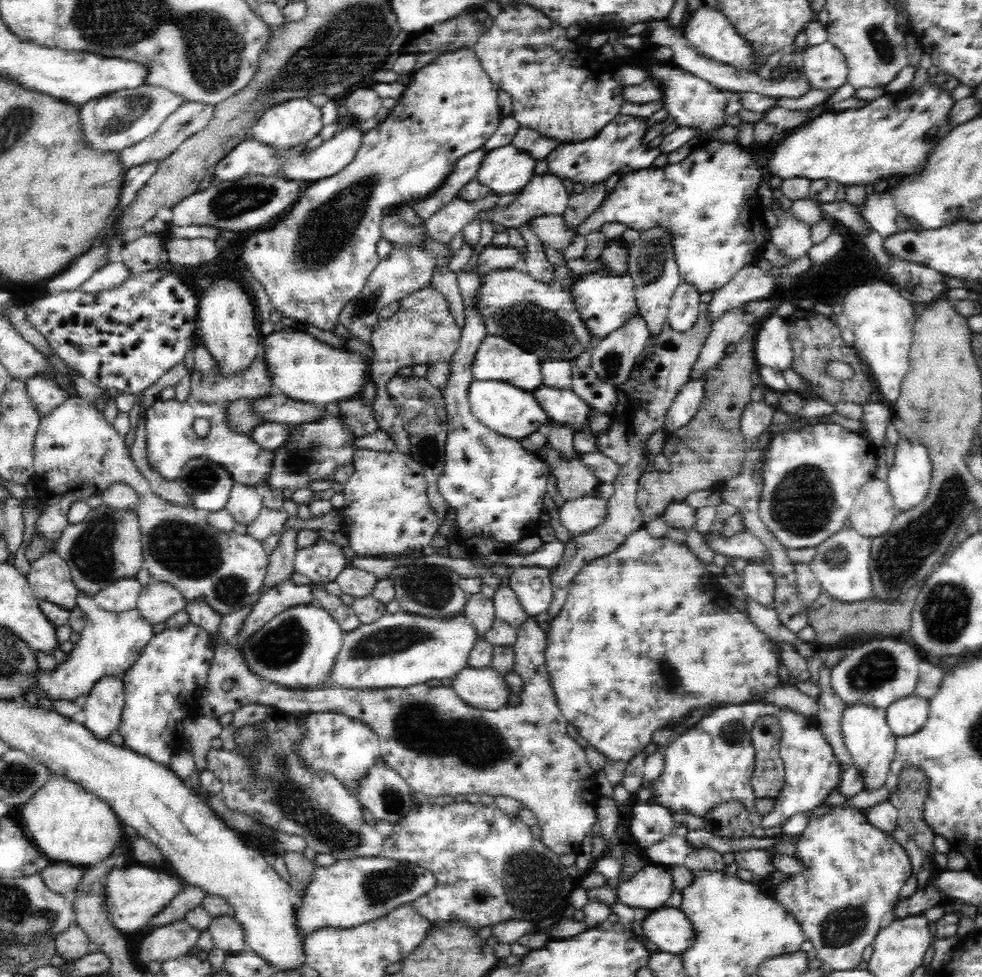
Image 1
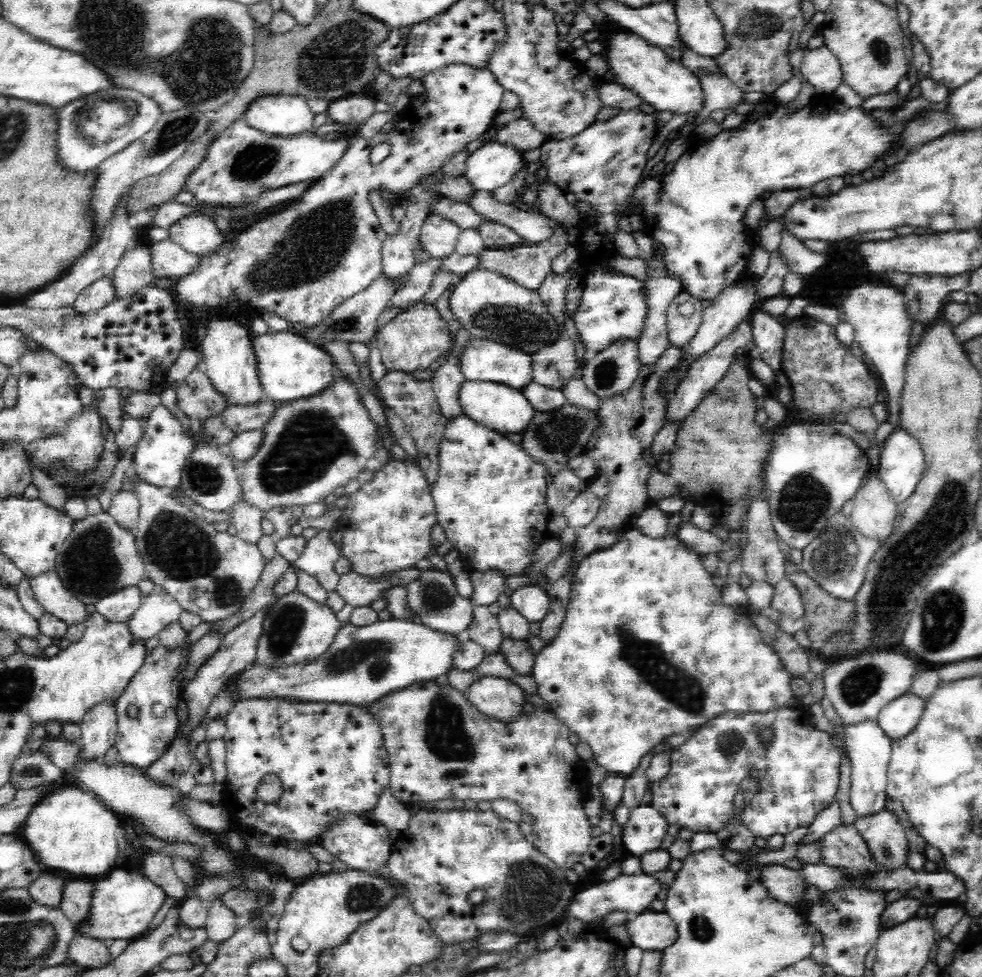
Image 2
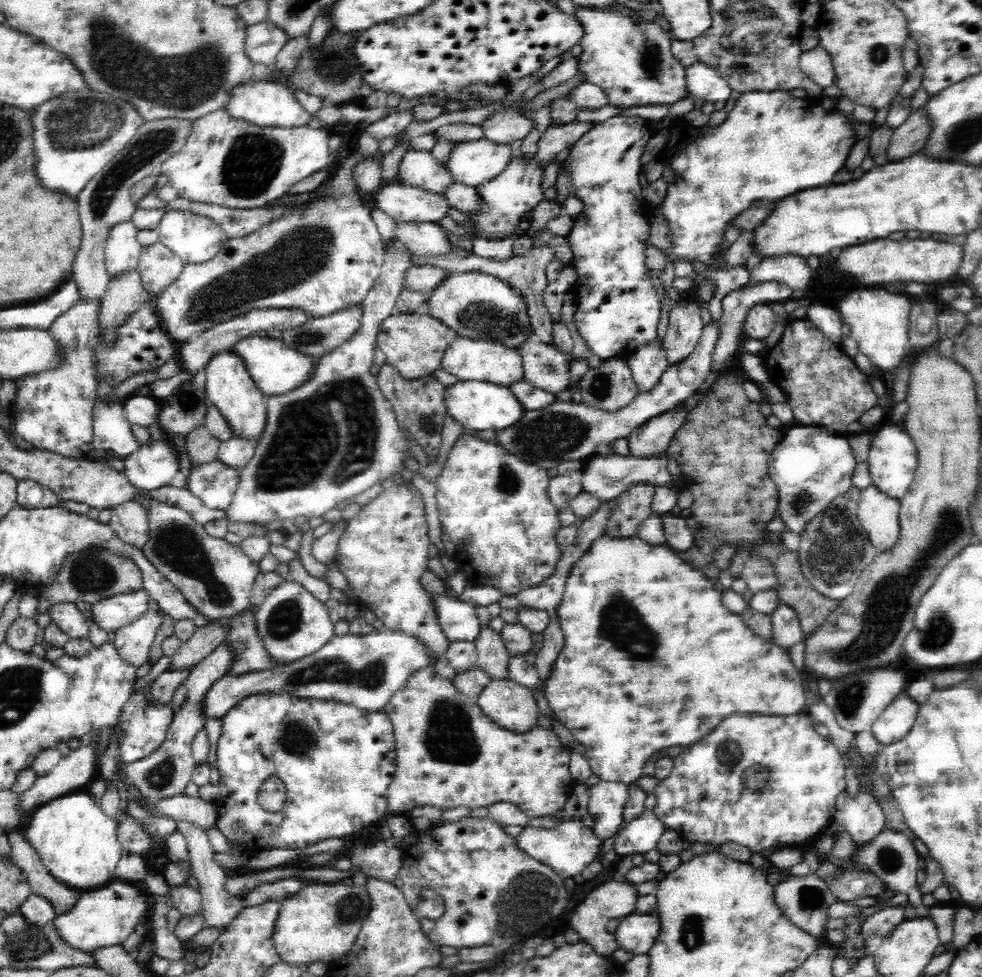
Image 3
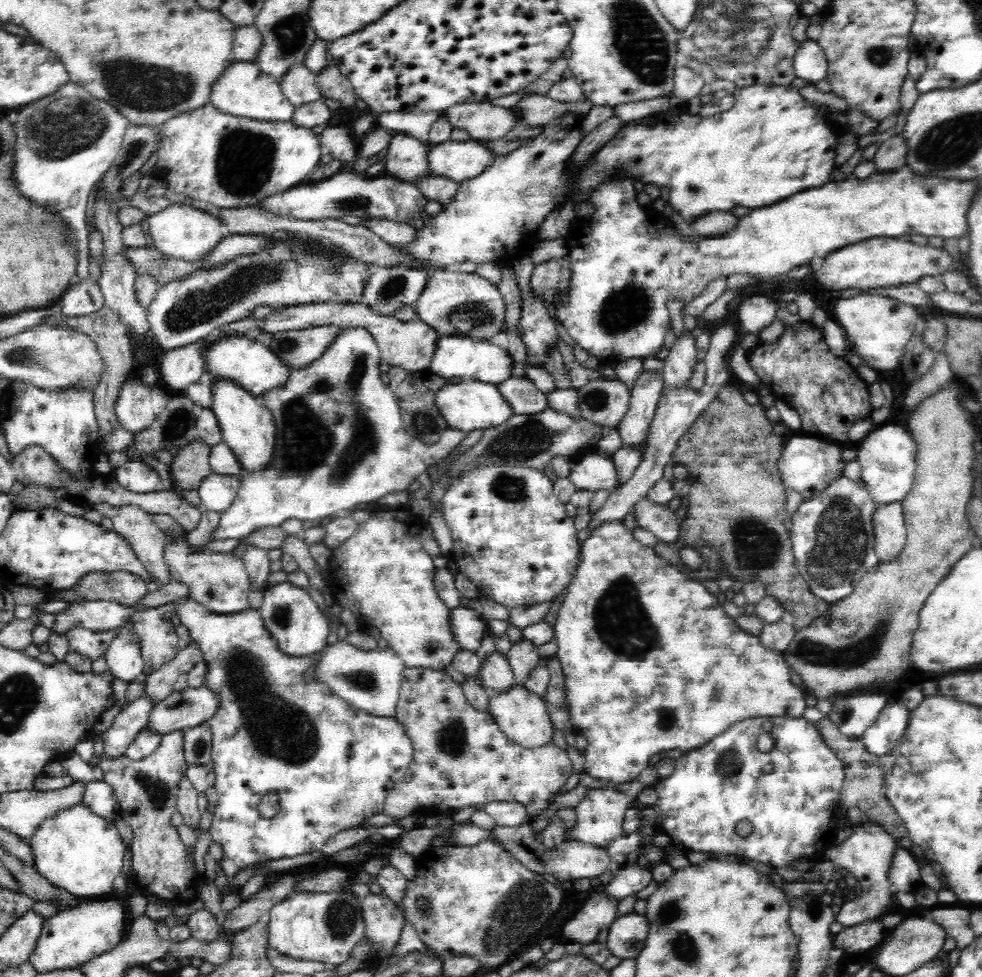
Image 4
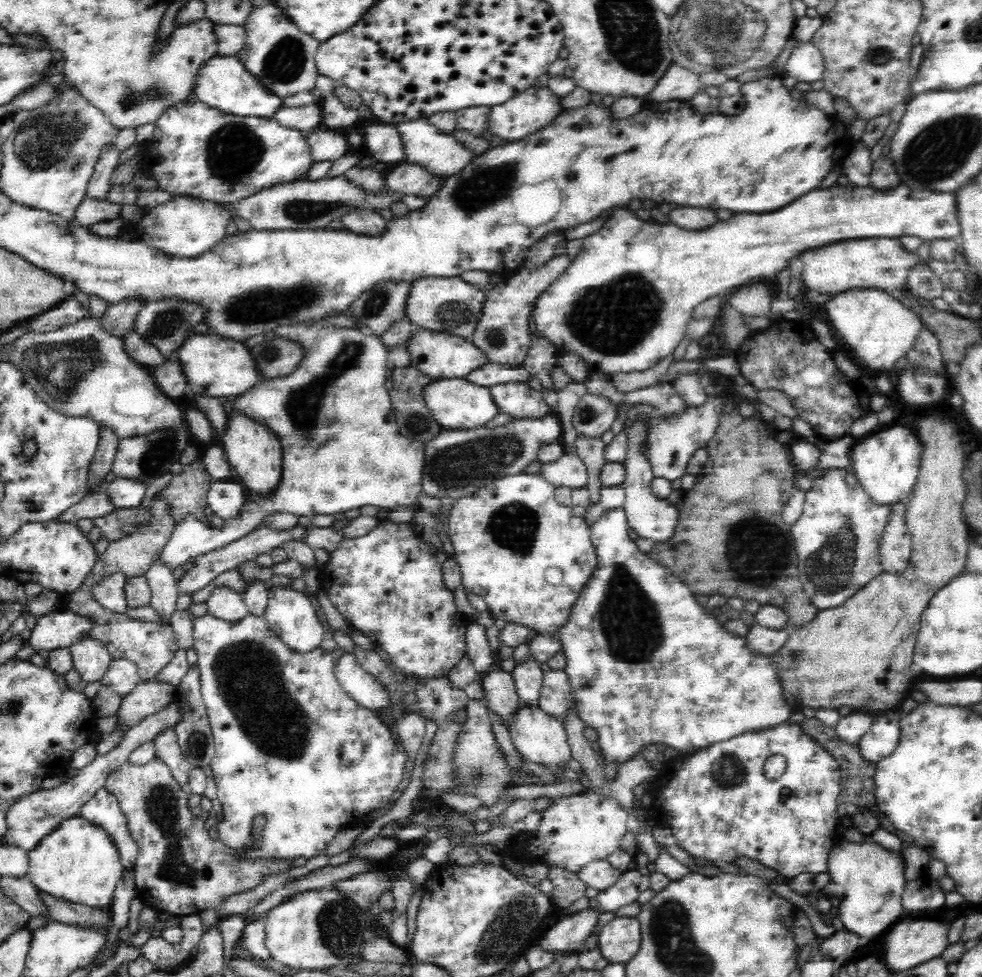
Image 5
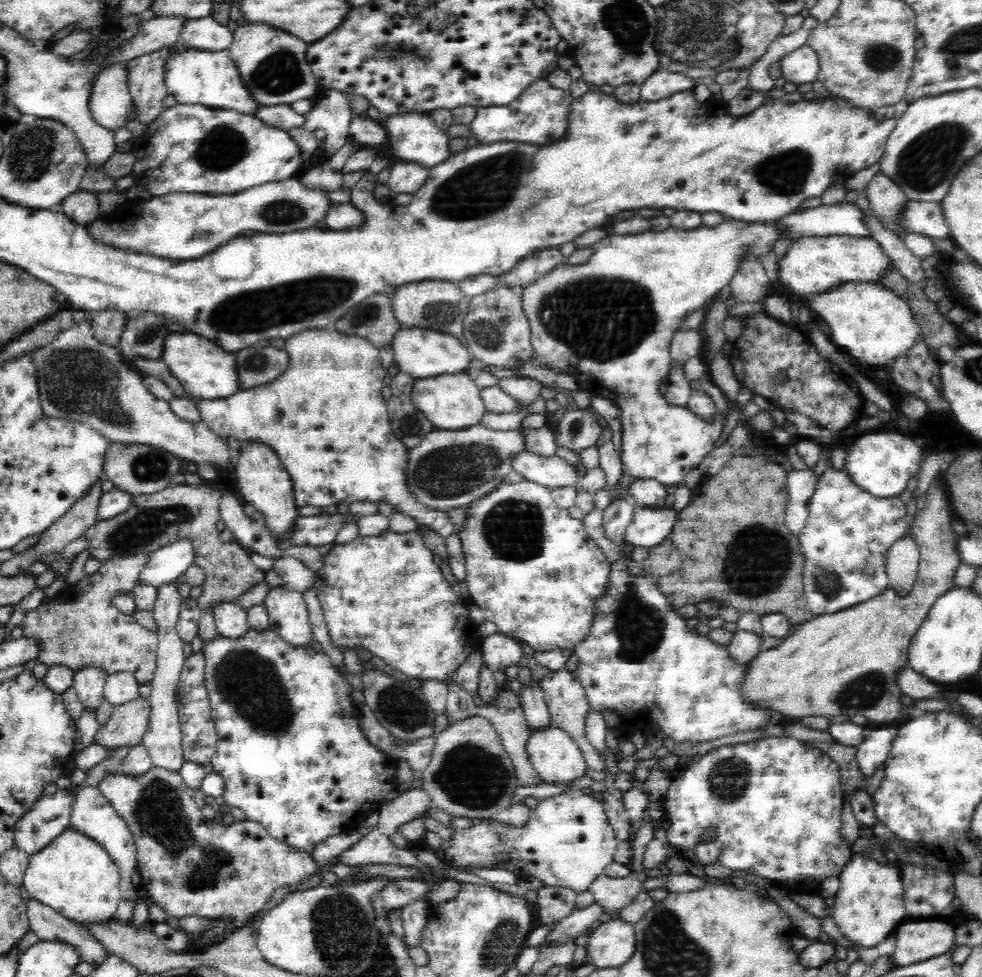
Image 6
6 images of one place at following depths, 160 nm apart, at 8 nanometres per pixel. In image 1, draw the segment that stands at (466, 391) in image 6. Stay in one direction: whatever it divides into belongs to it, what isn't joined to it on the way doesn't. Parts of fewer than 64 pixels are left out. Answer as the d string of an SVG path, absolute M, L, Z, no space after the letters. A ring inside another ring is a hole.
M473 379L468 388L468 401L472 414L490 430L514 439L526 438L542 429L548 420L535 395L507 382Z

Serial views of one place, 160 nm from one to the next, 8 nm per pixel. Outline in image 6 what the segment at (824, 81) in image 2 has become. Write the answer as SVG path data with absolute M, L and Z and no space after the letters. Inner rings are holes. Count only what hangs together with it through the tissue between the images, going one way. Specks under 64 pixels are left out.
M804 44L779 60L782 79L794 85L811 84L817 80L819 62L815 51Z

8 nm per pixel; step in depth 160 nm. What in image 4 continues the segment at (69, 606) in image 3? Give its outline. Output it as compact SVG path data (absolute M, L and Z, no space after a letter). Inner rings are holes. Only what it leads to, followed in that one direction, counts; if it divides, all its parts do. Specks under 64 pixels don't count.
M148 606L134 608L132 614L128 614L122 624L115 629L104 631L102 634L96 634L84 628L76 628L76 630L66 633L64 636L68 640L69 650L86 657L86 659L90 659L92 662L104 657L108 647L114 642L114 638L120 633L120 630L124 630L131 624L135 613L146 611L147 609L149 609Z

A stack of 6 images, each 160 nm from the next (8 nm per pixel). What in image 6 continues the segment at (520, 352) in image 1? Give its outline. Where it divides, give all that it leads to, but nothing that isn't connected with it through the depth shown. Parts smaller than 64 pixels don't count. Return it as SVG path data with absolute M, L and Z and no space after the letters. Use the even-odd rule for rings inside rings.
M422 327L401 328L392 336L393 364L412 378L430 378L441 374L456 374L467 371L471 358L469 349L459 338L440 331L431 331Z

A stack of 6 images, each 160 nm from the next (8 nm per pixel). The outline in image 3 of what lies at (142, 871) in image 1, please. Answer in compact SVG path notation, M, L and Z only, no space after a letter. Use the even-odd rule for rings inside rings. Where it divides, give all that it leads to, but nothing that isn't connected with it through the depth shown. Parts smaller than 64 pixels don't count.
M112 882L108 884L108 888L94 889L94 892L81 891L76 904L64 914L56 916L52 923L58 937L66 945L92 954L101 948L122 945L138 924L138 918L146 912L149 912L148 896L142 890L126 882Z

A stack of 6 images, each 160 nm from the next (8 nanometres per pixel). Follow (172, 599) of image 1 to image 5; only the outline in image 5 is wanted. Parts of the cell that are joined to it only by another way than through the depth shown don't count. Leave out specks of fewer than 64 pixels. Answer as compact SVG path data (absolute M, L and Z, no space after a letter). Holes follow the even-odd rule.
M121 658L111 660L101 684L124 698L142 682L134 663Z

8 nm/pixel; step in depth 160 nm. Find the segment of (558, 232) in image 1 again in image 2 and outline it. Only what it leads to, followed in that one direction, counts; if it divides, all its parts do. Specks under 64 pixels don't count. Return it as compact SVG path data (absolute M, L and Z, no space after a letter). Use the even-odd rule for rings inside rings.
M474 190L466 203L488 221L502 224L516 232L525 244L536 244L549 239L556 230L557 221L542 213L524 211L515 204L498 202L493 191Z

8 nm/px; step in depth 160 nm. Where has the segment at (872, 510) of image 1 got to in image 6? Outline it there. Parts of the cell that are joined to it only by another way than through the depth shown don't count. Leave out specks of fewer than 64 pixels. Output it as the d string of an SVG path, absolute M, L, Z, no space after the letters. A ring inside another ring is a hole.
M911 536L893 542L892 546L889 546L886 560L890 588L900 596L906 596L916 582L919 566L920 552Z

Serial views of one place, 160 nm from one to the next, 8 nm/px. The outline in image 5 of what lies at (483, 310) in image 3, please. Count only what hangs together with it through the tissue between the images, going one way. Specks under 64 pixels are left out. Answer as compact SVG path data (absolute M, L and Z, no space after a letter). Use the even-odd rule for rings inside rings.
M422 277L410 283L410 286L408 299L406 299L406 310L404 310L405 317L410 323L418 325L422 329L471 340L472 332L483 313L486 298L479 288L472 287L471 283L464 282L464 279L460 277Z

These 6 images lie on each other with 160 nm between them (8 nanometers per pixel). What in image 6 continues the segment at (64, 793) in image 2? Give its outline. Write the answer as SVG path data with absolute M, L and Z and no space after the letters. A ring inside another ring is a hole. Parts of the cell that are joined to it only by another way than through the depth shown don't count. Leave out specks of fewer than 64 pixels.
M72 829L65 830L52 842L48 843L42 850L36 854L29 855L29 865L25 870L23 886L30 896L34 897L39 903L42 903L59 912L62 917L78 923L82 926L88 926L94 923L105 923L115 920L117 906L121 901L120 892L121 874L117 864L110 858L110 855L96 841L84 836L80 832Z

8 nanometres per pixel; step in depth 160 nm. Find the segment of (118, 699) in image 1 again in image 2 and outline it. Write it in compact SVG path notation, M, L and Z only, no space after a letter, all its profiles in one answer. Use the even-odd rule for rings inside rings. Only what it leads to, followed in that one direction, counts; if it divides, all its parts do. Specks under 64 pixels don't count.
M108 701L98 703L79 724L84 759L102 759L115 744L116 711Z

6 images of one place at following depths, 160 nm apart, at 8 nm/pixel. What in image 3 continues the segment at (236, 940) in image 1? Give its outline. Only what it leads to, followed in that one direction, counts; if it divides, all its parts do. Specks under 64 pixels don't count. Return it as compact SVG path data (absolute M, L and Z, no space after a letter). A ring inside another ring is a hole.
M180 820L177 822L177 830L180 831L187 842L188 856L193 867L193 875L199 884L199 893L203 904L203 920L206 926L227 926L240 911L246 908L243 899L232 896L225 887L225 880L228 875L224 869L214 861L214 849L210 844L207 831L197 824Z

